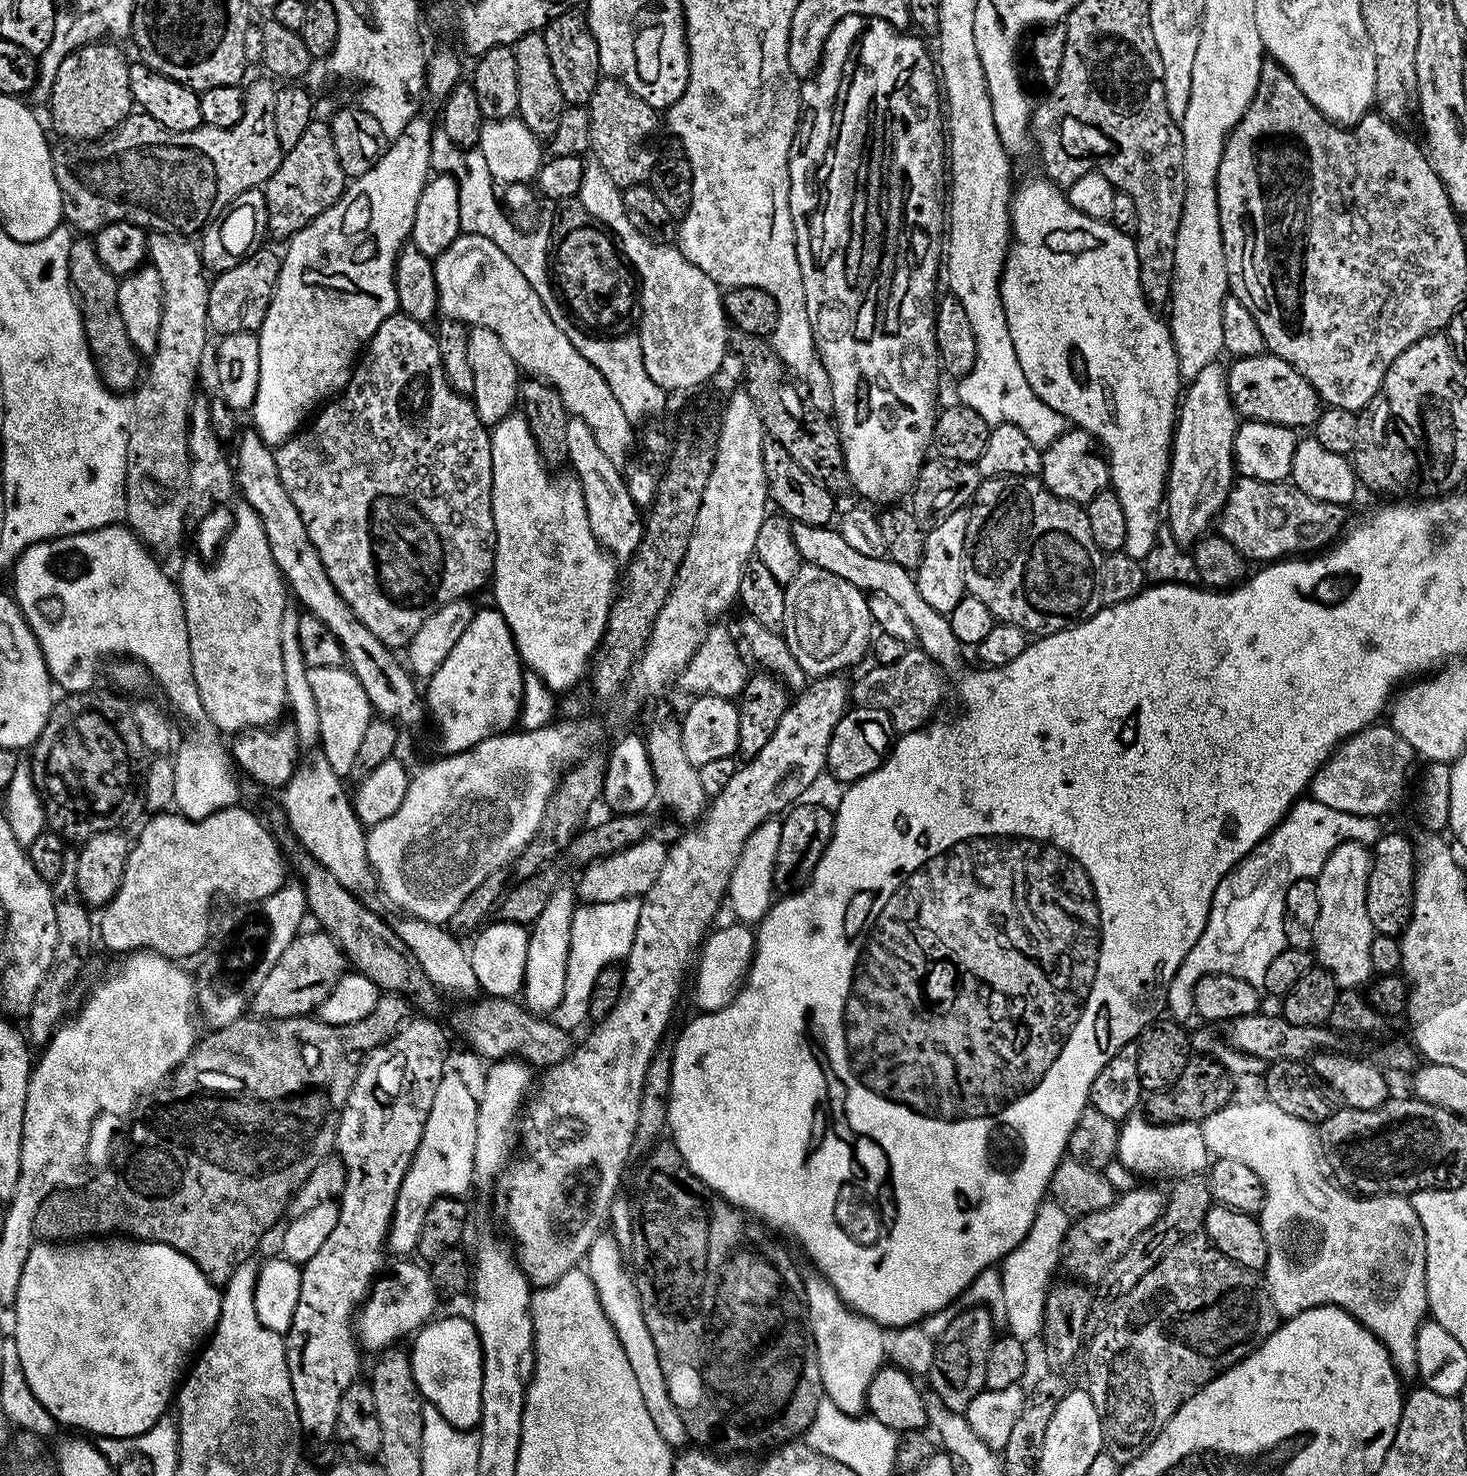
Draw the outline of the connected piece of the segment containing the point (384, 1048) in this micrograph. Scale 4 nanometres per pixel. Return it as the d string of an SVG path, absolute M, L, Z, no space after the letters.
M409 1019L388 1041L364 1057L358 1078L340 1112L334 1152L348 1173L338 1197L338 1222L334 1230L330 1230L326 1242L322 1242L318 1254L301 1267L298 1306L294 1306L294 1322L290 1322L290 1330L284 1336L290 1386L294 1390L300 1427L307 1435L309 1432L320 1440L333 1439L338 1422L338 1402L342 1402L342 1394L346 1394L348 1387L357 1383L362 1349L356 1339L354 1317L358 1305L381 1275L388 1230L402 1190L402 1178L406 1178L406 1170L412 1165L420 1145L422 1130L426 1126L430 1106L434 1106L434 1094L438 1090L438 1082L442 1082L444 1077L447 1060L448 1036L443 1026L432 1020Z

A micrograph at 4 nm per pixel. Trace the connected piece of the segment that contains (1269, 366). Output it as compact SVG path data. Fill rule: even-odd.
M1271 354L1236 358L1227 365L1228 393L1237 413L1244 420L1261 420L1287 428L1311 429L1322 411L1320 395L1282 358Z

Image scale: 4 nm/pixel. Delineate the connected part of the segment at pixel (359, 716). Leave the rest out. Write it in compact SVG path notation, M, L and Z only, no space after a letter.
M347 667L309 668L310 691L314 694L314 703L318 706L318 724L320 726L319 747L326 762L330 762L330 770L342 778L351 777L354 766L354 754L358 754L358 746L366 735L366 726L374 718L370 698L366 698L366 690L362 690L362 682Z

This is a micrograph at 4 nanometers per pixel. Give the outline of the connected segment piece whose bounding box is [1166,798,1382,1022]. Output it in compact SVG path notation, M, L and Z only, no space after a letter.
M1301 798L1286 813L1280 825L1269 836L1254 846L1248 856L1242 857L1218 882L1212 905L1208 911L1206 930L1202 938L1186 954L1182 966L1174 974L1168 987L1166 1012L1180 1022L1185 1008L1191 1005L1192 991L1207 972L1225 972L1234 978L1260 986L1266 978L1270 962L1285 948L1284 903L1286 890L1299 880L1313 879L1326 866L1326 858L1340 844L1354 840L1365 846L1375 845L1382 835L1377 817L1343 813L1311 799Z

